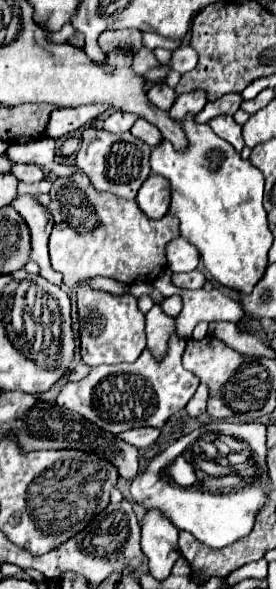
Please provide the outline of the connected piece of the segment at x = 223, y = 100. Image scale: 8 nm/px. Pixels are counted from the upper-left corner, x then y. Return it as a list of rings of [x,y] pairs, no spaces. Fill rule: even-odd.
[[[228,93],[228,95],[220,97],[220,99],[208,103],[204,107],[204,111],[194,115],[194,119],[198,123],[208,123],[210,119],[214,119],[218,115],[234,115],[240,109],[240,103],[242,103],[242,95],[240,93]]]

